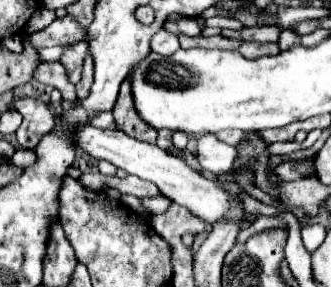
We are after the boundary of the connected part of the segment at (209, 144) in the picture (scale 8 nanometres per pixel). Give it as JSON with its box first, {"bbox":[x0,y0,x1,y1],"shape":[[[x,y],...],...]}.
{"bbox":[196,134,236,174],"shape":[[[204,134],[198,138],[196,158],[200,166],[212,174],[230,172],[236,158],[236,148],[224,142],[218,142],[214,134]]]}

